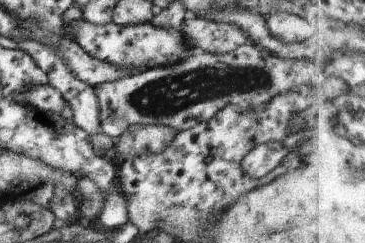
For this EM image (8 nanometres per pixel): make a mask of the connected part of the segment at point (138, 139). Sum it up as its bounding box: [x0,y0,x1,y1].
[111,125,174,163]

